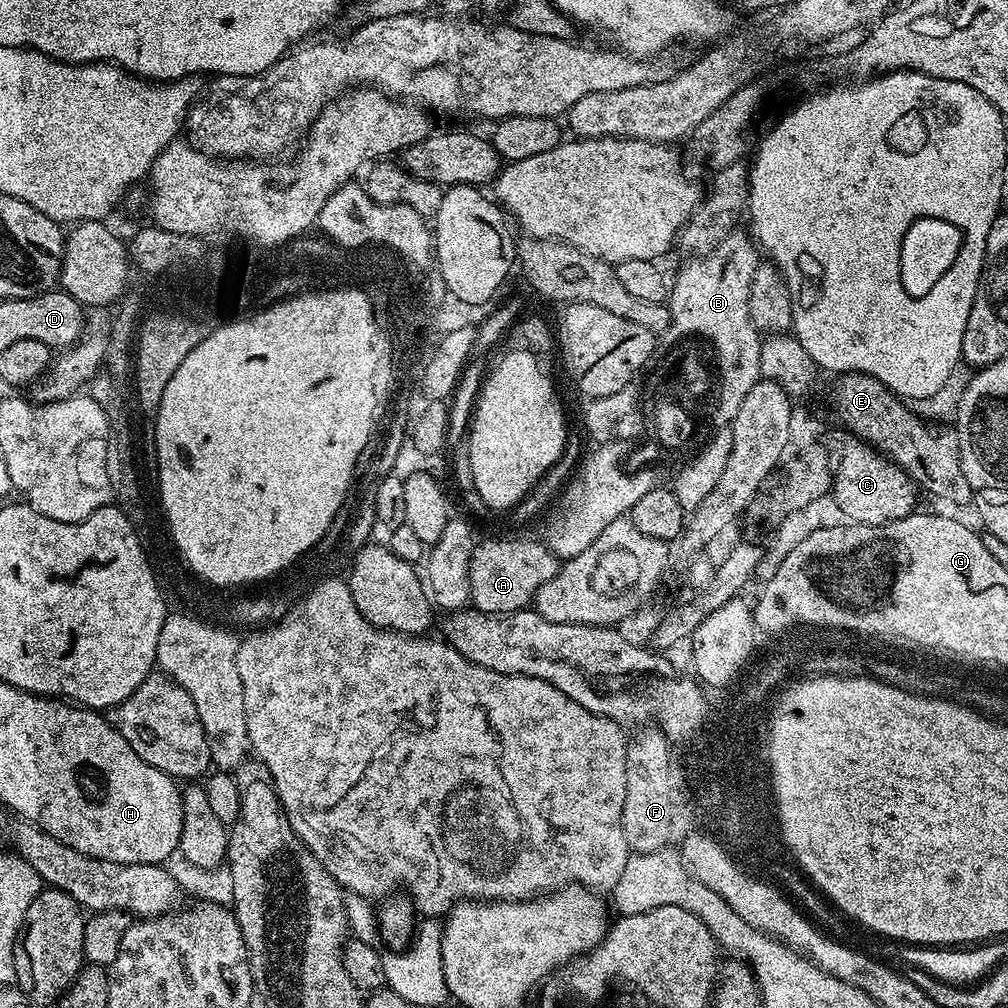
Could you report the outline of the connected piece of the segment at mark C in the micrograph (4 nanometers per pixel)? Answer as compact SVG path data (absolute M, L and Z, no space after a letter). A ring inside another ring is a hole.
M859 439L845 441L841 450L842 459L839 483L830 488L830 494L836 499L845 521L853 524L885 524L903 516L909 516L917 507L916 481L893 464L887 456L879 454L871 444Z

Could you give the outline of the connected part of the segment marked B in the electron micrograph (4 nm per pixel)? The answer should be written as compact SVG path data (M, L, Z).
M740 231L729 232L728 236L718 242L718 246L714 250L710 250L702 257L689 259L689 264L682 265L676 280L674 276L671 281L666 301L668 309L675 313L679 330L682 332L704 332L704 335L710 336L716 342L716 347L720 350L728 350L730 352L728 356L736 356L736 362L730 362L730 364L736 364L736 368L738 368L738 352L740 352L738 375L740 385L736 388L733 387L730 393L731 399L736 402L744 400L749 387L754 386L762 379L760 374L760 341L762 336L756 331L750 318L750 282L754 278L754 270L758 263L758 248L747 231Z

